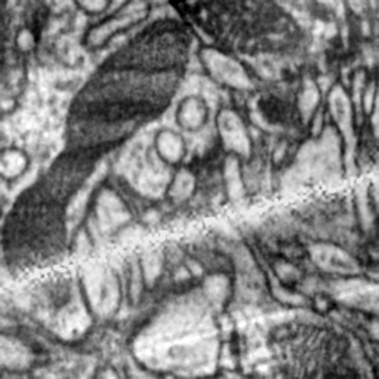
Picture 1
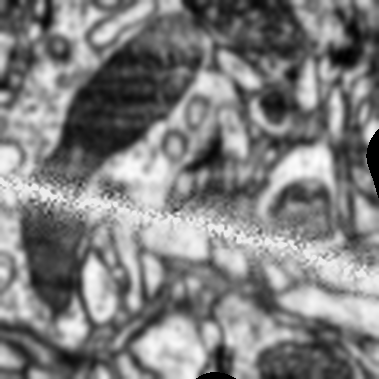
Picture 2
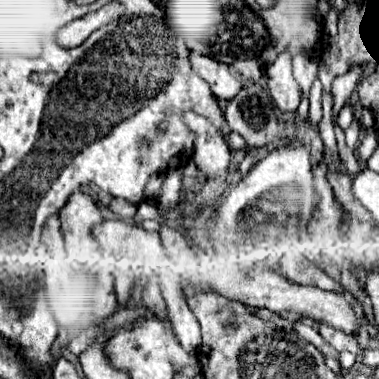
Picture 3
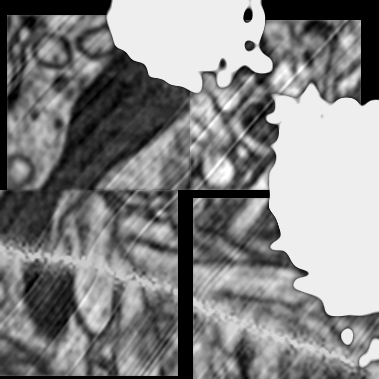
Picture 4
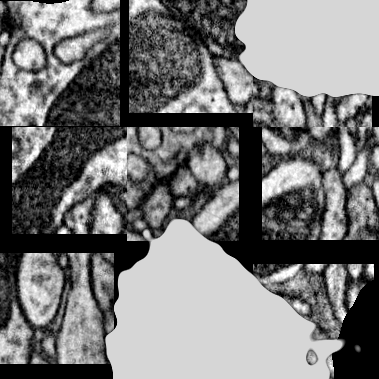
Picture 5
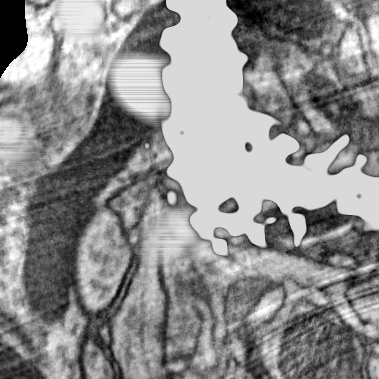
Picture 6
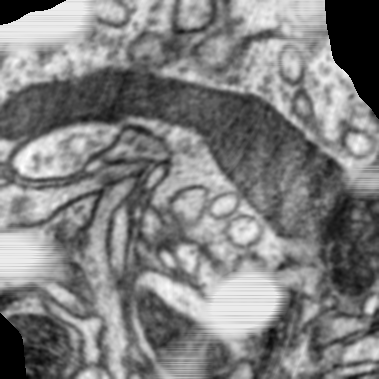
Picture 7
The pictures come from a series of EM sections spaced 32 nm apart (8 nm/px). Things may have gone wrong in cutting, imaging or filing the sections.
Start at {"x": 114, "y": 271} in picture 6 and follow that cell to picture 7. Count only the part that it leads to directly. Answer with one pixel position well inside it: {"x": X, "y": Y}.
{"x": 61, "y": 151}

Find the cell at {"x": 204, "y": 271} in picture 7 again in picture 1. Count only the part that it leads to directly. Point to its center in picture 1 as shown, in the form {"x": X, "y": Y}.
{"x": 231, "y": 123}

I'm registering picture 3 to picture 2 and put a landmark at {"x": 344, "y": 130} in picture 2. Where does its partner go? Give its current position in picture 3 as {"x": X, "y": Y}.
{"x": 325, "y": 130}

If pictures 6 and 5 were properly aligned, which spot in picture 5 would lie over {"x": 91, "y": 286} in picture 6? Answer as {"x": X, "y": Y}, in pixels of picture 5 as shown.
{"x": 31, "y": 303}

